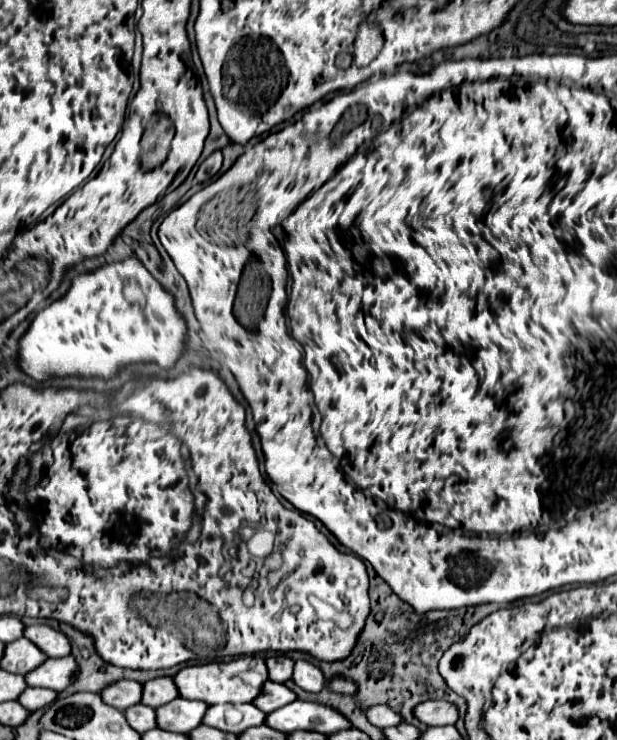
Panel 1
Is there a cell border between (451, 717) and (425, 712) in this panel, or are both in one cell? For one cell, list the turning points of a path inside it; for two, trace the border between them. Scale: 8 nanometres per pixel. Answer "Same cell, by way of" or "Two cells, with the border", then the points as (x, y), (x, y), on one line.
Same cell, by way of (436, 717)

